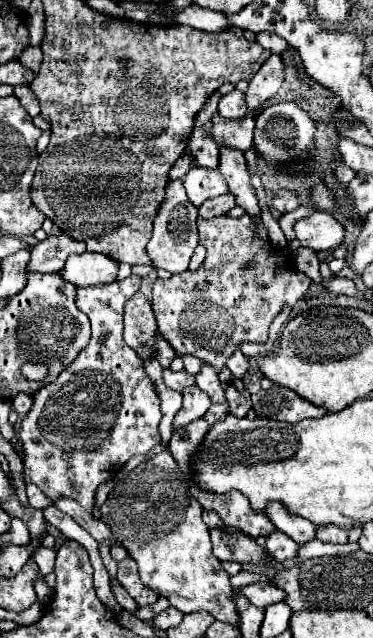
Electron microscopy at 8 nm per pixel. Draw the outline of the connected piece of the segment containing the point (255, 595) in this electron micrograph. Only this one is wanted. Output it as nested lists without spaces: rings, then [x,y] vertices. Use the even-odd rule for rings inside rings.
[[[255,582],[255,584],[249,584],[249,586],[241,586],[233,594],[243,594],[253,606],[259,606],[259,608],[265,608],[273,602],[283,600],[283,590],[279,590],[277,586],[265,584],[265,582]]]

